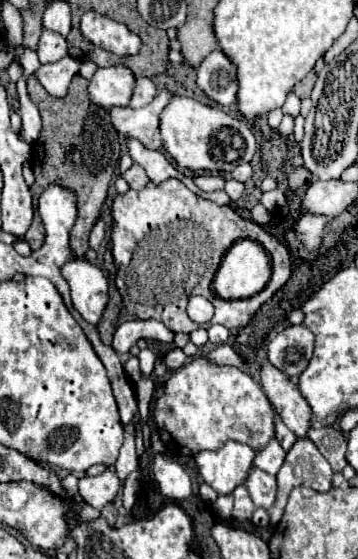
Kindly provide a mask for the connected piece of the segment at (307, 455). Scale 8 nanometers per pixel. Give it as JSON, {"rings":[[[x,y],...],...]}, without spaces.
{"rings":[[[307,437],[297,439],[297,443],[285,457],[285,465],[277,473],[277,499],[273,507],[267,509],[271,525],[277,525],[281,521],[287,497],[293,487],[305,485],[315,491],[329,491],[331,477],[333,477],[331,465],[317,451],[317,447]]]}

